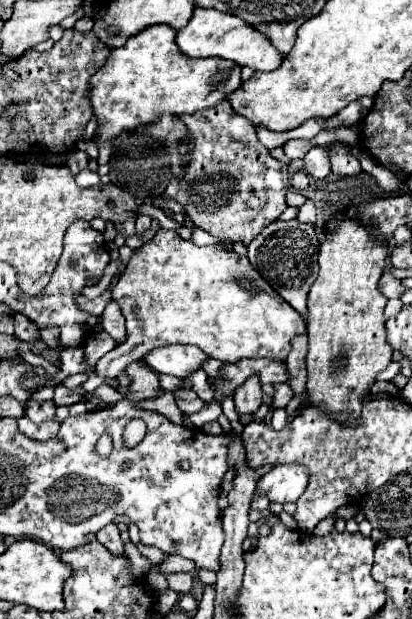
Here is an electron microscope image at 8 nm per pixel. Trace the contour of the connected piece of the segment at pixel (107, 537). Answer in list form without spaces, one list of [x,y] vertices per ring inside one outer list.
[[[113,522],[107,524],[103,530],[97,532],[97,540],[99,540],[111,554],[115,554],[115,556],[123,556],[123,554],[125,554],[125,550],[123,550],[123,540],[121,540],[121,536],[119,536],[119,528],[117,528]]]

